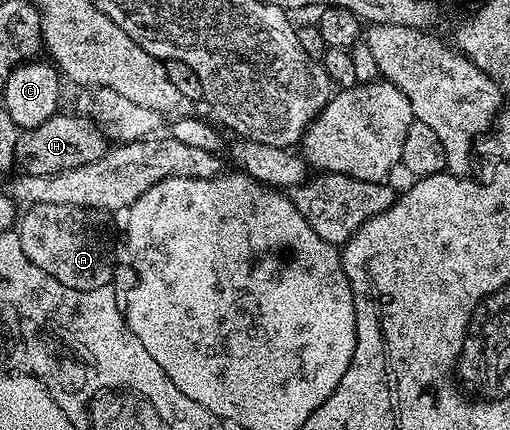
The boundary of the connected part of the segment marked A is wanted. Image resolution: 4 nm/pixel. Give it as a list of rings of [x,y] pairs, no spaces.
[[[31,203],[16,223],[20,249],[36,269],[56,277],[60,285],[77,291],[91,291],[107,286],[110,280],[110,247],[106,244],[106,227],[97,210],[72,205]]]

